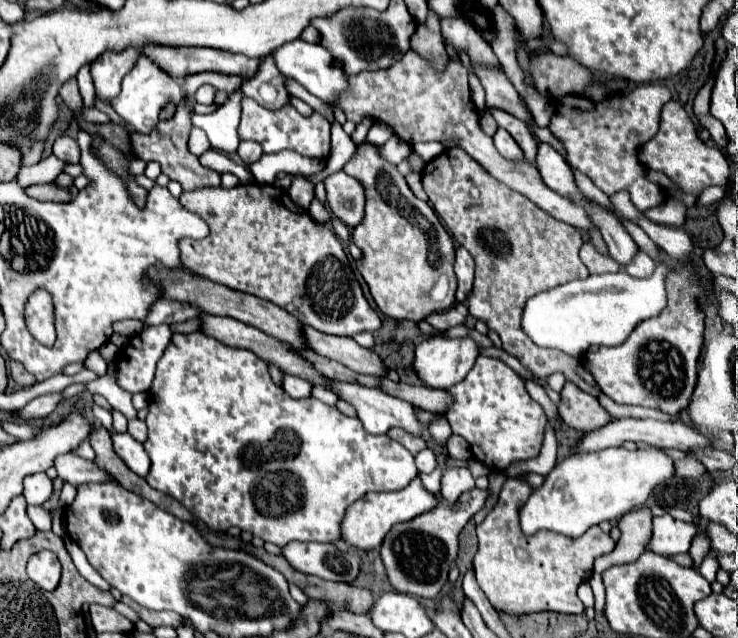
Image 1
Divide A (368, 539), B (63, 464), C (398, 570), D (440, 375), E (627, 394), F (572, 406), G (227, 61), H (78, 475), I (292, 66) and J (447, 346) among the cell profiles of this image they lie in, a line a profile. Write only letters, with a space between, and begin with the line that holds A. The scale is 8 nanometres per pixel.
A
B H
C
D J
E
F
G
I

